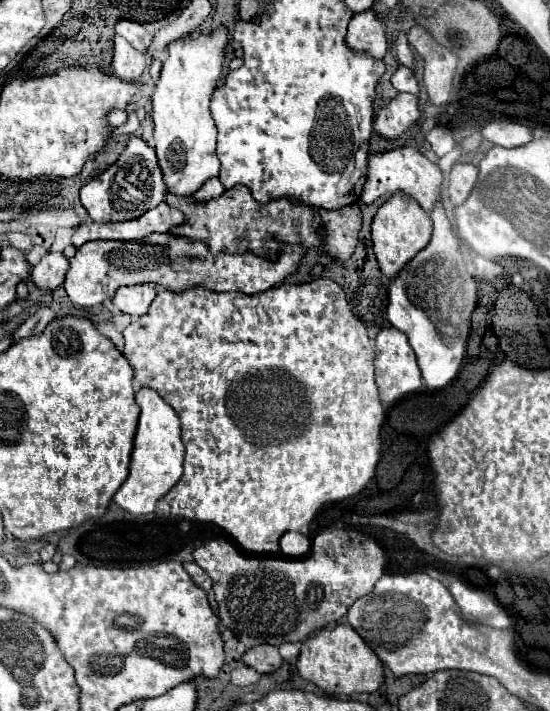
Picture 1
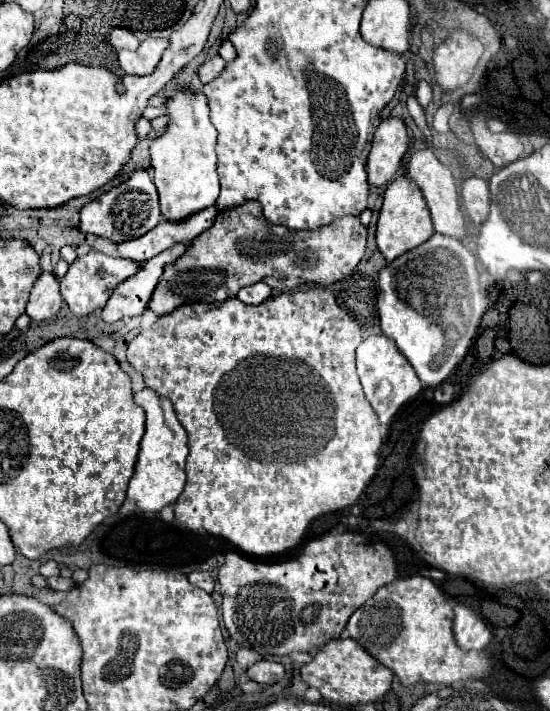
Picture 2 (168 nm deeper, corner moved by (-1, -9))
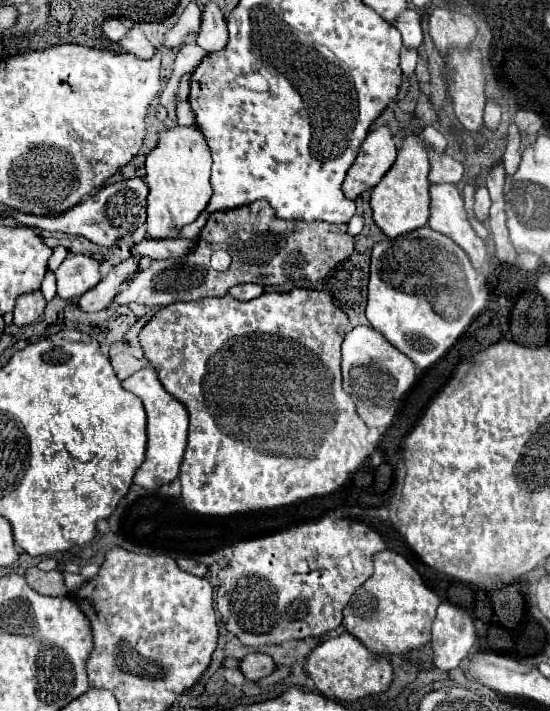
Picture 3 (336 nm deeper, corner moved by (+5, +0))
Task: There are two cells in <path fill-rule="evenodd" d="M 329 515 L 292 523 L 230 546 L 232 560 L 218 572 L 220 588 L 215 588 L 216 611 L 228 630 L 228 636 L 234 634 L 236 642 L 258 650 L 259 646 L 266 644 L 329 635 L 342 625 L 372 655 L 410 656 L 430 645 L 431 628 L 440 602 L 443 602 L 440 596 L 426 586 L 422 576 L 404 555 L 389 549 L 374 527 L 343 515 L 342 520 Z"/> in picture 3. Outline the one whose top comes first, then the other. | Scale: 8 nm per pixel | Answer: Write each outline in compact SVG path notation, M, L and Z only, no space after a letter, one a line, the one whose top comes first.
M324 514L315 520L305 522L298 522L289 524L289 526L254 537L253 539L247 539L233 543L230 546L229 551L232 550L232 560L228 566L224 566L220 572L218 572L218 580L220 580L220 588L216 586L216 611L219 616L219 620L224 622L226 630L228 630L228 636L232 637L232 634L236 636L234 640L245 645L245 647L251 647L254 650L258 650L259 646L266 646L266 644L282 644L286 640L302 640L303 638L321 637L322 635L329 635L330 632L336 630L341 626L343 622L343 610L347 606L348 601L353 596L355 590L364 584L371 573L373 573L373 559L377 552L389 549L386 545L387 542L376 531L376 529L364 522L358 520L350 520L350 518L344 518L342 520L337 517L329 517L330 514Z
M387 549L374 556L373 573L344 607L341 625L372 655L410 656L430 645L431 628L440 602L443 602L440 596L426 586L414 565L404 555Z

